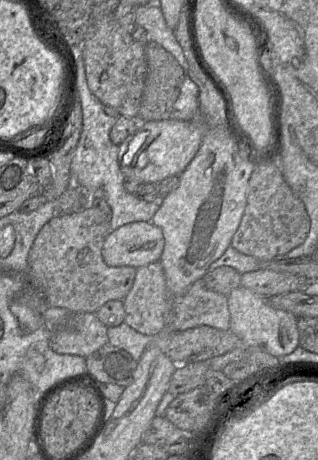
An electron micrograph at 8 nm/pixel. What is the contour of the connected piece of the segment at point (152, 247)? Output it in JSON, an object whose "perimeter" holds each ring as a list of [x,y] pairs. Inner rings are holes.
{"perimeter":[[[151,221],[127,223],[112,230],[102,247],[104,262],[111,267],[139,268],[160,261],[164,248],[161,228]]]}

